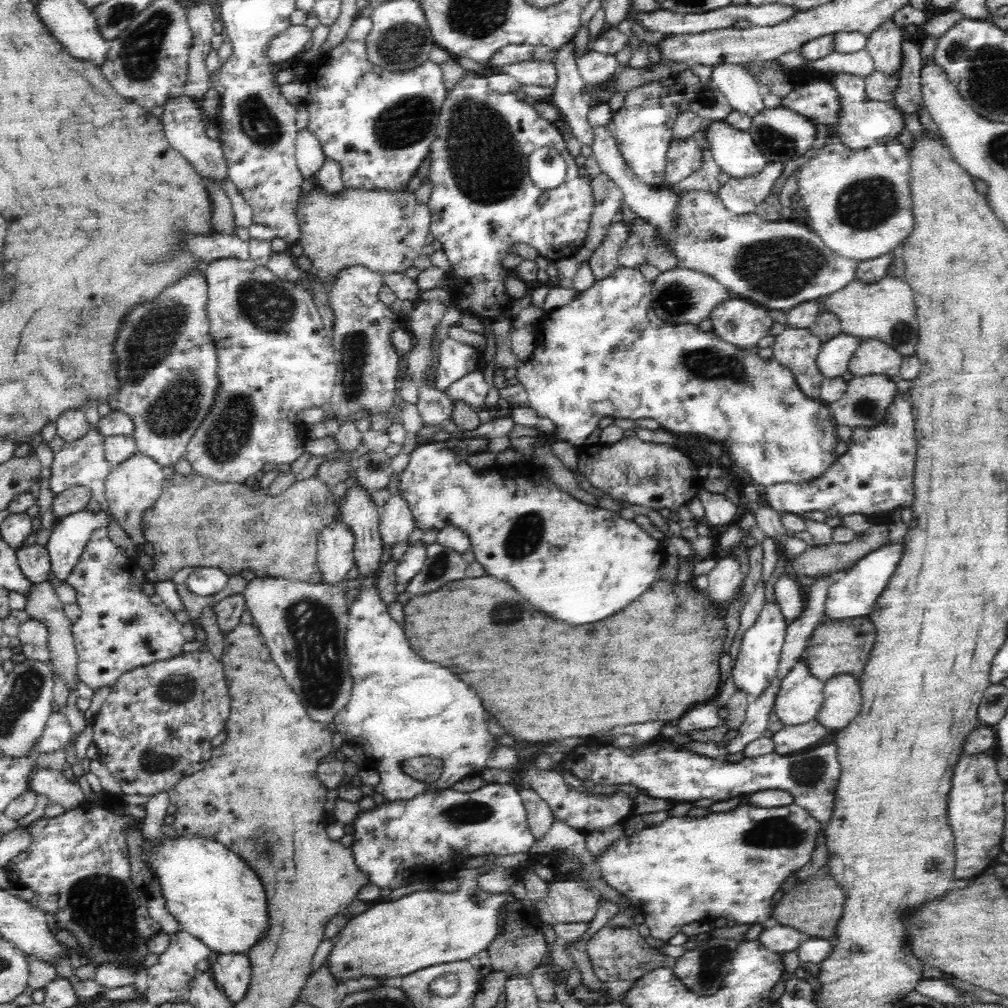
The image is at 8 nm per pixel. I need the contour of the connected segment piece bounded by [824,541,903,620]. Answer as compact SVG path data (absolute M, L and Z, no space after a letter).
M888 541L878 550L871 552L861 558L849 569L841 572L841 574L831 583L828 584L829 590L825 603L824 614L827 614L829 620L840 620L846 617L869 617L876 600L886 589L886 585L894 572L897 561L900 560L901 543L892 543Z

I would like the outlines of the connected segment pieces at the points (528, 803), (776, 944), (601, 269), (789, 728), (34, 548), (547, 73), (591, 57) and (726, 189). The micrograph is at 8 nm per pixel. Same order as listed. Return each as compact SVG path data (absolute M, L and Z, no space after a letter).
M532 788L519 790L527 810L527 823L535 840L540 840L553 825L554 814L550 805Z
M780 923L766 924L759 935L759 941L772 952L781 953L795 951L804 940L803 932Z
M622 221L609 224L608 230L604 233L600 246L596 248L589 260L590 267L594 271L596 280L602 280L610 276L616 268L621 265L618 263L618 256L622 244L627 242L628 229Z
M813 719L802 725L784 725L771 739L774 741L773 751L782 756L812 749L830 730Z
M38 542L16 550L17 563L24 576L36 584L48 580L51 571L51 558L47 547Z
M526 60L526 62L518 62L518 64L508 64L497 70L489 68L489 71L509 74L519 84L545 86L546 88L554 88L556 80L558 80L556 65L546 61Z
M590 48L576 59L576 64L582 80L590 85L608 80L618 69L615 55L603 54Z
M768 163L760 174L744 179L730 179L720 188L720 197L724 198L725 207L732 213L743 215L754 213L755 208L771 193L775 181L784 171L782 163Z

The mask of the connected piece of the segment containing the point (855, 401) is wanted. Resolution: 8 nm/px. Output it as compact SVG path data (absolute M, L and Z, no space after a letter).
M854 376L844 397L831 402L828 412L837 425L870 428L884 420L896 394L897 384L888 376Z

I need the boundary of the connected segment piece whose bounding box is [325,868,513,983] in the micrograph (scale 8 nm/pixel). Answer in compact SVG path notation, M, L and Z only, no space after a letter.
M480 868L464 870L464 876L460 878L458 890L455 892L442 892L436 888L430 891L416 890L396 900L371 904L368 910L348 920L348 924L341 929L342 932L336 934L338 940L334 940L335 945L325 961L329 976L337 982L366 976L388 980L390 983L398 982L421 968L448 961L468 960L488 948L489 942L497 934L501 904L513 899L509 892L489 893L482 890L478 886L478 876Z

